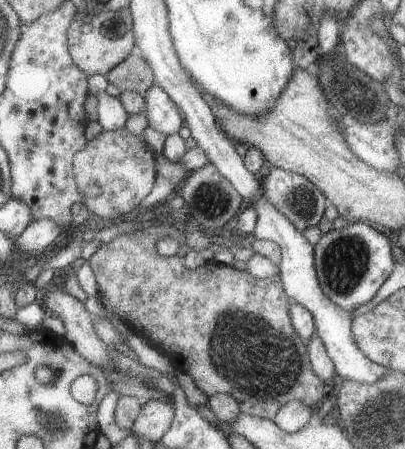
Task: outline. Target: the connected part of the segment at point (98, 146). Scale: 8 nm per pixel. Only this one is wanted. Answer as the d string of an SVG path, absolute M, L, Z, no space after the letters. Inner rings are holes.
M126 128L115 131L103 130L95 139L89 140L88 146L85 146L81 153L75 157L75 171L73 171L73 174L77 183L79 183L79 190L83 194L81 202L87 206L91 218L99 221L99 223L103 223L105 219L113 221L117 217L131 213L151 193L155 179L155 155L149 151L143 137L131 137ZM90 183L101 185L102 193L99 197L87 195L86 187Z

